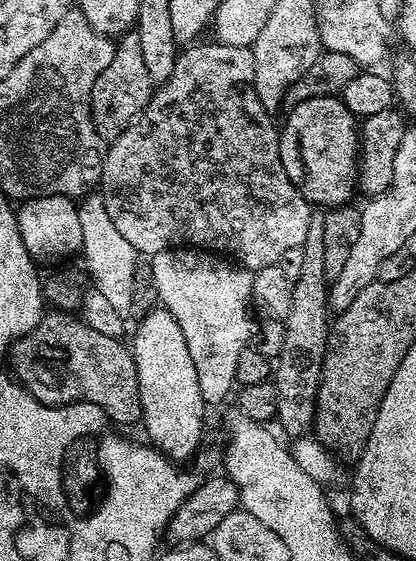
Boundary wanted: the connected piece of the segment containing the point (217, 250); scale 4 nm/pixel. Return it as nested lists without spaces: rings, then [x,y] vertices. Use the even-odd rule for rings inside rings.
[[[196,42],[185,47],[177,55],[174,62],[174,74],[170,74],[168,81],[153,91],[150,102],[146,110],[142,110],[140,117],[118,139],[107,145],[102,162],[98,194],[106,202],[106,210],[110,214],[110,219],[114,221],[114,227],[122,233],[122,238],[126,238],[126,242],[130,242],[130,246],[134,246],[134,250],[141,257],[151,258],[168,248],[188,245],[213,254],[223,254],[235,261],[239,267],[249,270],[279,264],[286,250],[300,248],[302,242],[306,242],[306,230],[310,230],[310,222],[314,215],[313,205],[309,204],[308,199],[294,186],[294,182],[290,182],[282,166],[278,124],[272,121],[273,113],[262,106],[256,93],[254,54],[251,48],[226,46],[219,42],[200,43]]]

